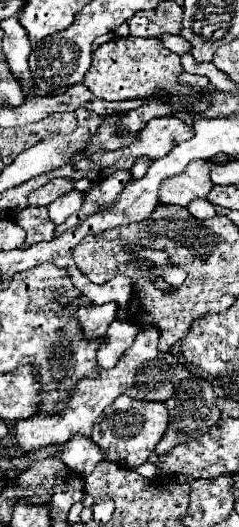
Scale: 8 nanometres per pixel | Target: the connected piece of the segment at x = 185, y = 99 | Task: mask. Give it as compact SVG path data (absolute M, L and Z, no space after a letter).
M117 37L109 43L101 45L93 53L93 63L85 73L85 85L91 93L105 101L123 101L123 99L143 99L151 95L155 89L167 89L171 95L163 97L163 101L171 103L177 111L203 111L209 107L205 101L203 89L193 89L189 85L181 85L177 77L183 73L179 55L169 49L163 49L161 43L153 37Z

